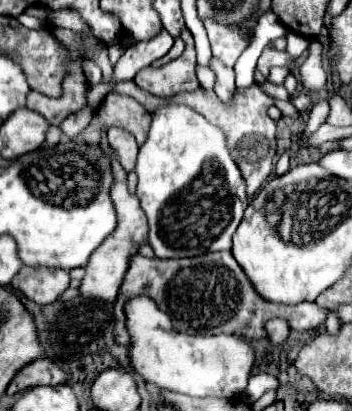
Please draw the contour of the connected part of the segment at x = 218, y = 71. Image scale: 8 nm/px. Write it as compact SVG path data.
M215 57L211 59L209 67L213 69L213 73L215 73L215 77L217 77L217 81L215 81L215 93L217 93L217 97L219 97L223 103L231 101L231 97L233 97L233 93L235 93L235 71L229 69L229 67L225 67L225 65L223 65L221 61L217 61Z

